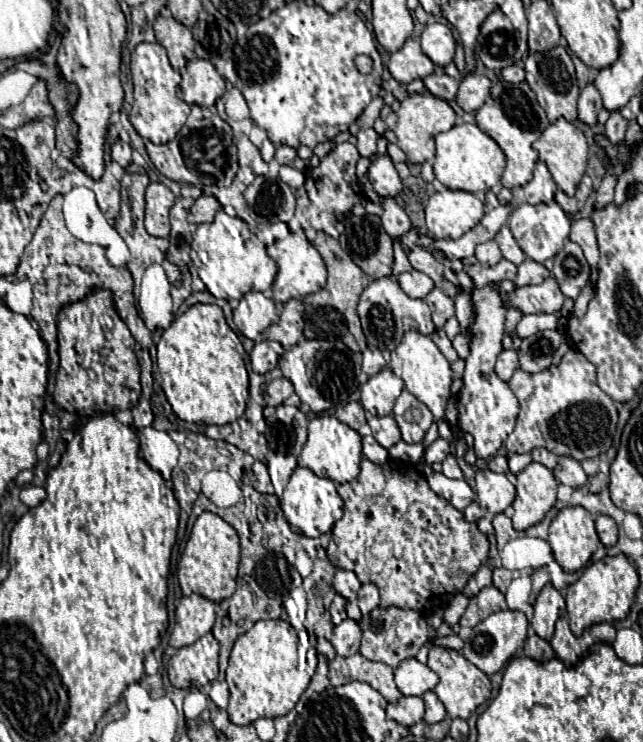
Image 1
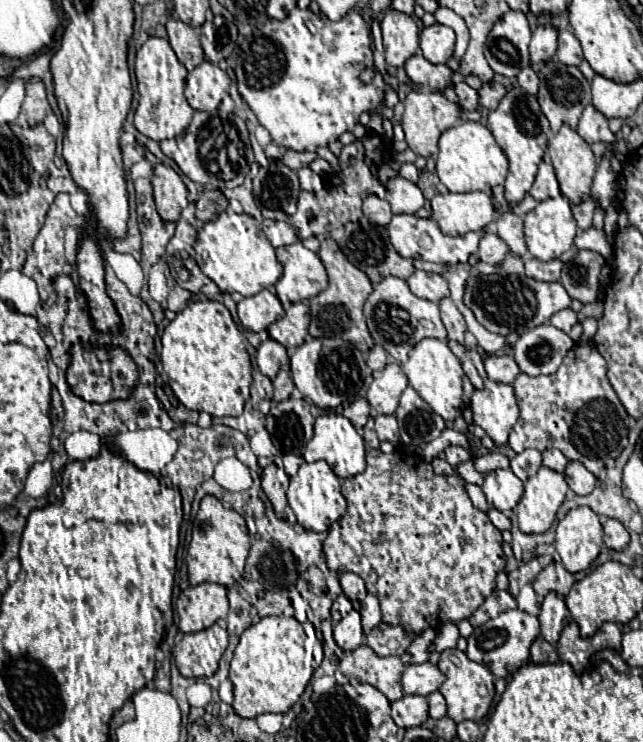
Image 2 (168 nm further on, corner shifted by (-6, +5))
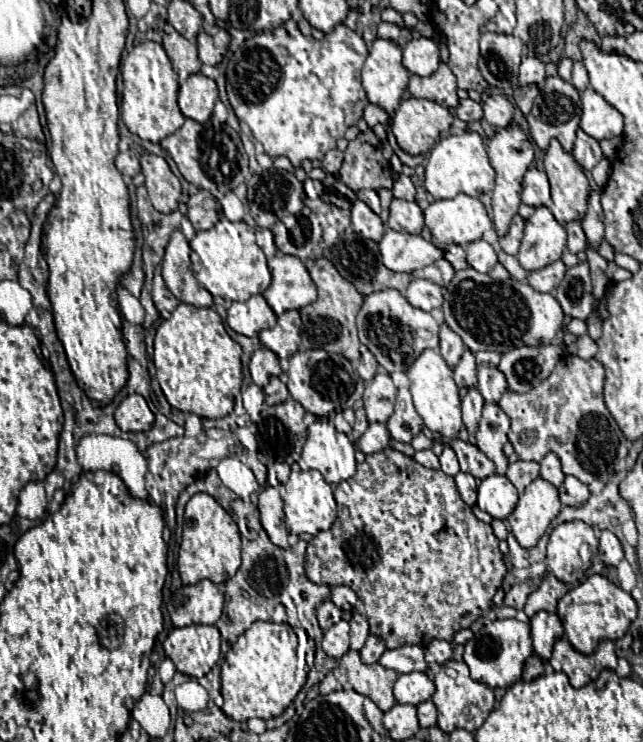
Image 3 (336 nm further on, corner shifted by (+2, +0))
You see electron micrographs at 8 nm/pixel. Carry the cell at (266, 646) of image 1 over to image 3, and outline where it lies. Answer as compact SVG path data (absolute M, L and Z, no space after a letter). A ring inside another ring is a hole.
M256 621L244 631L222 663L222 711L234 721L252 717L272 719L284 713L296 693L302 689L315 659L315 642L302 627L294 630L288 623Z

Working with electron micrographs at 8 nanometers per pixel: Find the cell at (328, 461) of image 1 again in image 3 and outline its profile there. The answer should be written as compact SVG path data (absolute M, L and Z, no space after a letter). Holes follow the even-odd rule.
M316 419L308 427L308 439L298 465L304 471L320 471L326 483L336 485L356 473L354 445L344 433L338 433L330 421Z

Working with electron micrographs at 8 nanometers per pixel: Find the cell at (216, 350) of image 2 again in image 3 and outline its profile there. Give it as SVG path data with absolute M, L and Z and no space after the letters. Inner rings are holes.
M180 303L168 319L164 319L154 337L154 365L158 383L168 399L168 403L184 413L194 413L206 419L218 419L234 411L234 399L242 385L242 347L226 333L220 315L210 307L194 307Z

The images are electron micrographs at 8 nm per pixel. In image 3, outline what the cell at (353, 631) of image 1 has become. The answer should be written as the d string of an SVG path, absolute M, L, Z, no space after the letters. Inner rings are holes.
M340 621L324 631L322 649L328 657L340 659L350 649L350 625L346 621Z

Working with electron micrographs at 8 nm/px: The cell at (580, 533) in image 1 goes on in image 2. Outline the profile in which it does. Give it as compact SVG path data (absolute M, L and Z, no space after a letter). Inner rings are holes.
M576 506L556 526L554 546L570 572L586 570L602 548L602 524L588 506Z

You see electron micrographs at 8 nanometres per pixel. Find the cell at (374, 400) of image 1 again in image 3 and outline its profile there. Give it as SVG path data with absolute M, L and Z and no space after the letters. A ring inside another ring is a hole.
M380 371L364 389L364 409L368 415L368 421L374 423L386 423L388 417L394 411L396 401L396 385L392 383L390 375L386 371Z

